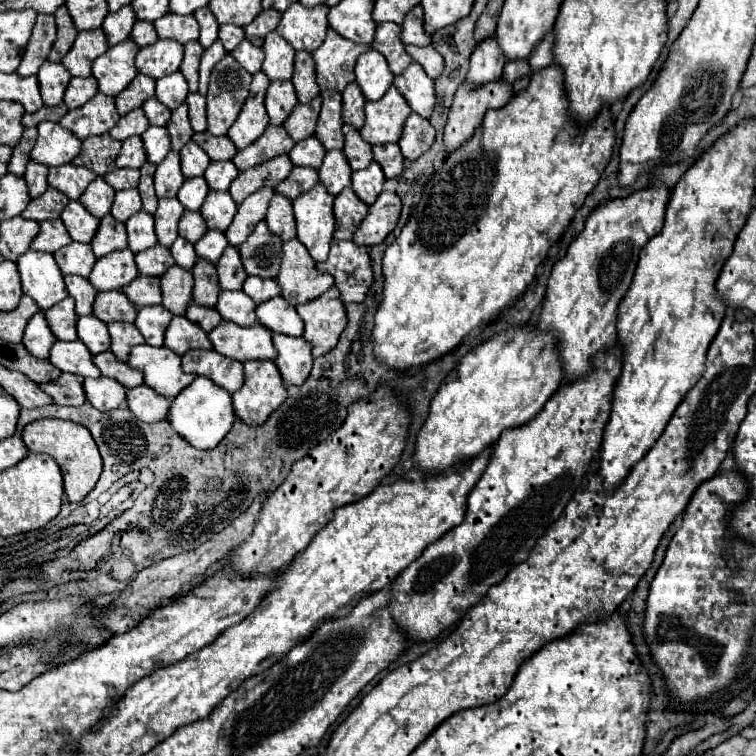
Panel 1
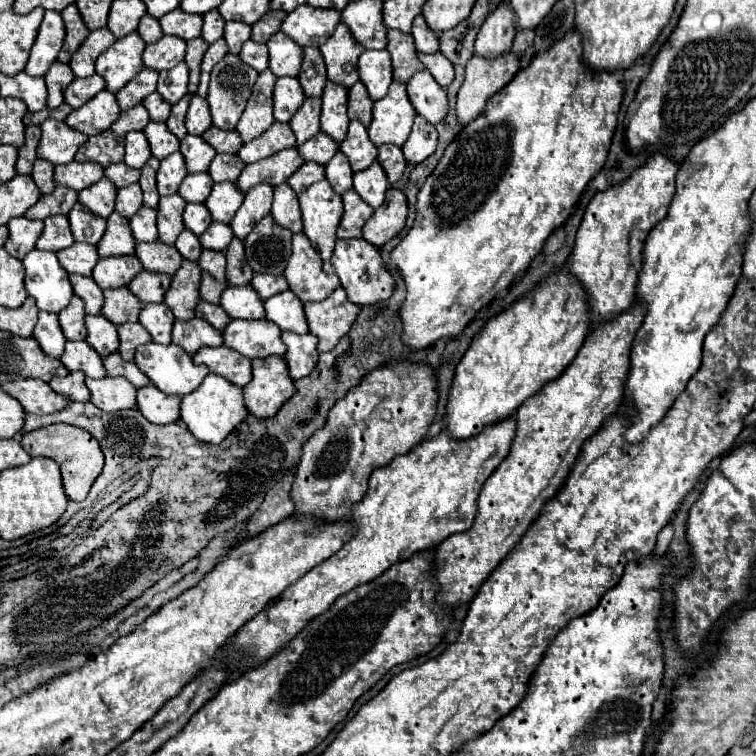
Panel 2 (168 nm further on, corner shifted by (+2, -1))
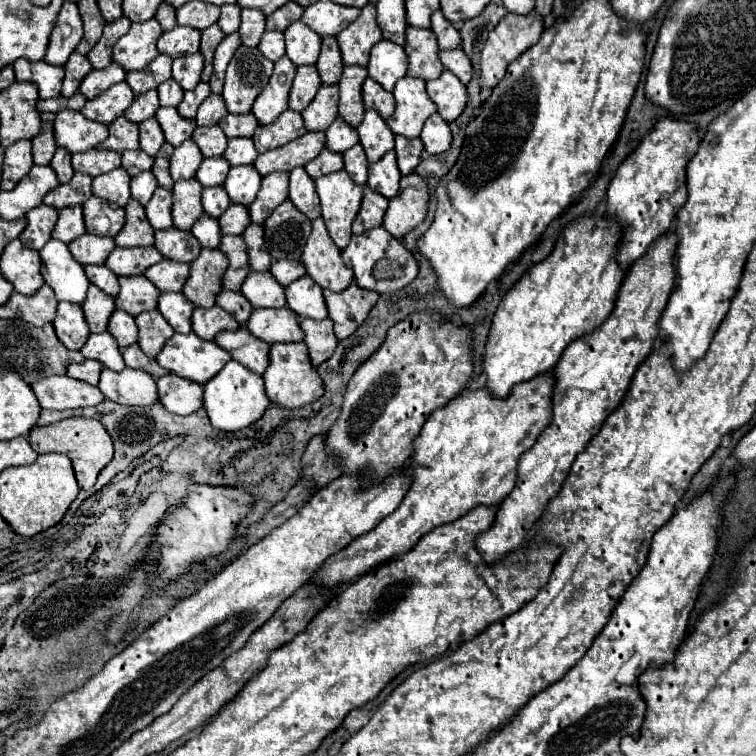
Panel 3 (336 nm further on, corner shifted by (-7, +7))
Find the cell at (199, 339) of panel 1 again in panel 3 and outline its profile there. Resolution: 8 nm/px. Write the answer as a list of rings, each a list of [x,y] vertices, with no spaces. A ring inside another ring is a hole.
[[[214,305],[212,309],[194,309],[192,315],[192,331],[200,337],[200,339],[214,339],[220,331],[234,331],[238,329],[238,321],[224,311],[222,307]]]

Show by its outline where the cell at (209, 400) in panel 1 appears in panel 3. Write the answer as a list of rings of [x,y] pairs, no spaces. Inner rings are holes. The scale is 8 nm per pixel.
[[[228,361],[224,369],[204,385],[204,409],[208,411],[208,417],[216,429],[240,431],[258,421],[268,407],[270,399],[264,391],[262,375],[252,373],[238,361]]]

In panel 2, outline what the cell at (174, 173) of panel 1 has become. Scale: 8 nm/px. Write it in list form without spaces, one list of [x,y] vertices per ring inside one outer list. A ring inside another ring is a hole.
[[[179,151],[171,153],[161,161],[161,167],[157,171],[157,189],[159,195],[173,195],[179,189],[179,183],[185,179],[187,169],[183,155]]]

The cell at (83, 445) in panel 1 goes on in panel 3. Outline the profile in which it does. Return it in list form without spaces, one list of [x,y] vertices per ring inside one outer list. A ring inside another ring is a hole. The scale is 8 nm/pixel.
[[[74,417],[74,419],[64,419],[54,425],[46,427],[34,427],[28,435],[28,441],[36,453],[64,453],[70,457],[72,467],[76,471],[78,485],[82,489],[92,489],[96,483],[98,473],[112,461],[114,449],[112,449],[112,437],[108,431],[96,421],[88,417]]]

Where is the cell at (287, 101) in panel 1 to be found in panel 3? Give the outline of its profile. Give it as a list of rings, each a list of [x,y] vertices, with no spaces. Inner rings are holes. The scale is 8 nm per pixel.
[[[316,65],[300,67],[296,77],[294,77],[294,83],[292,83],[288,107],[294,111],[304,111],[306,105],[314,99],[320,85],[322,85],[322,79],[320,79]]]

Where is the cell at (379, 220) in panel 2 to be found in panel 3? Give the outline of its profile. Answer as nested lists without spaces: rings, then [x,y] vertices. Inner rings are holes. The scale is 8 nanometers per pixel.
[[[418,173],[406,175],[400,179],[400,191],[390,199],[388,211],[384,215],[384,229],[402,239],[408,231],[418,227],[428,213],[428,181]]]

